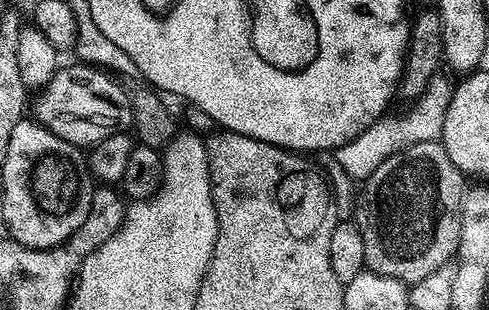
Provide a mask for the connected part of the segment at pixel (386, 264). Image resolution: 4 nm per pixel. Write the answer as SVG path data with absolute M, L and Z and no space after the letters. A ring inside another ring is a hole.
M438 141L417 143L402 149L397 155L385 159L373 175L362 182L363 194L359 197L357 224L361 239L365 239L366 268L404 283L414 283L433 275L437 267L448 264L458 254L461 227L463 226L463 199L465 175L455 166L453 159Z

